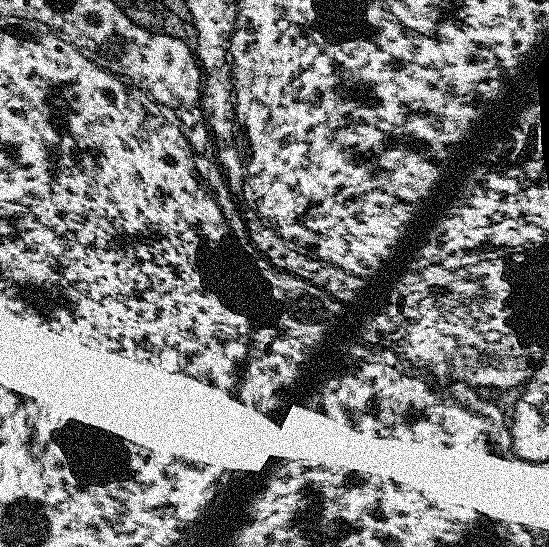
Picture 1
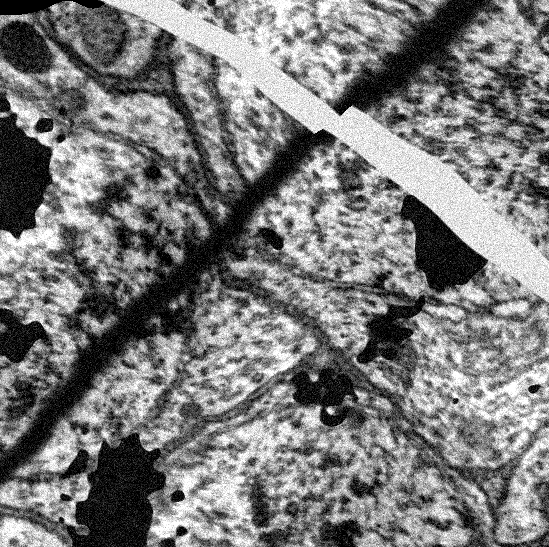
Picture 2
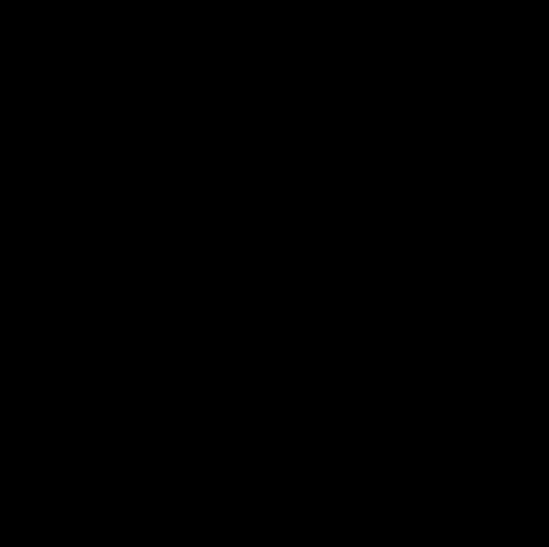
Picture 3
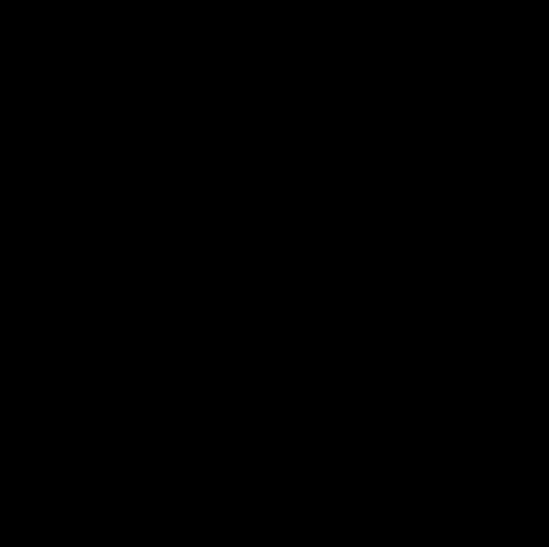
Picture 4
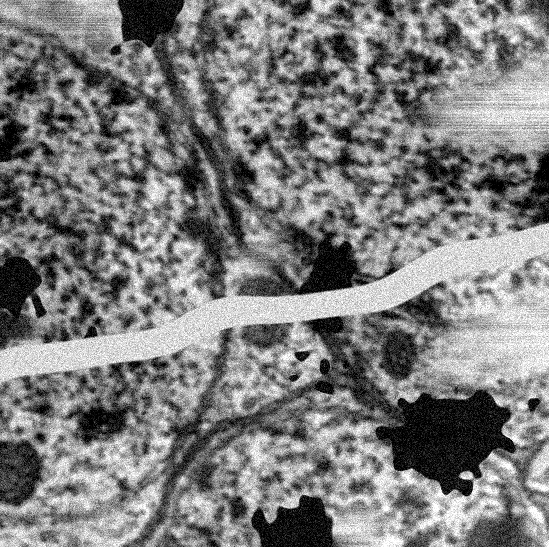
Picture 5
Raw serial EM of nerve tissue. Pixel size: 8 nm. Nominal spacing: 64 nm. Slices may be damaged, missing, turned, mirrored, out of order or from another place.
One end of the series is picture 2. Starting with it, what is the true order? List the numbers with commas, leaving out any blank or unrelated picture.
2, 1, 5

